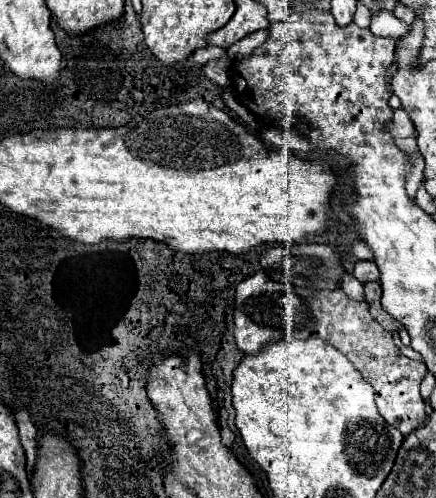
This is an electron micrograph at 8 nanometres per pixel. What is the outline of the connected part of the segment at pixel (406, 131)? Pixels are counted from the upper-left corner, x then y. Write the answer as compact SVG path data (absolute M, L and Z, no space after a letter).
M403 108L395 110L389 126L387 126L389 134L393 134L393 138L409 138L409 136L415 136L415 126L413 122L409 120L407 112Z

